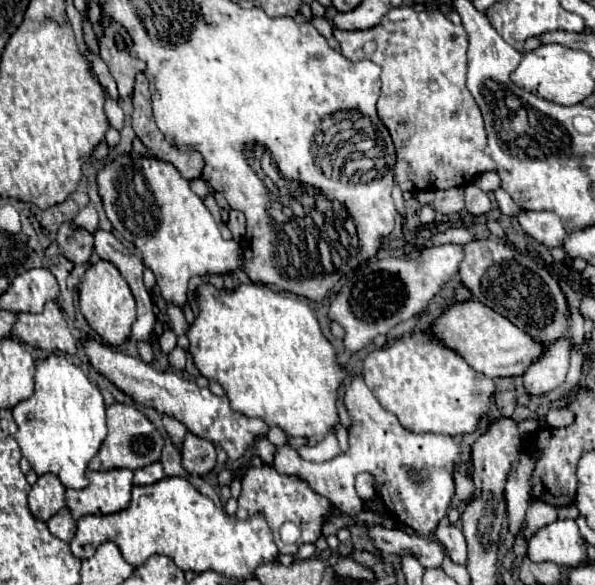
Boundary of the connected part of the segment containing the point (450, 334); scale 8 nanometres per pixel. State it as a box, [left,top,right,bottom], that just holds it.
[431,299,543,377]

